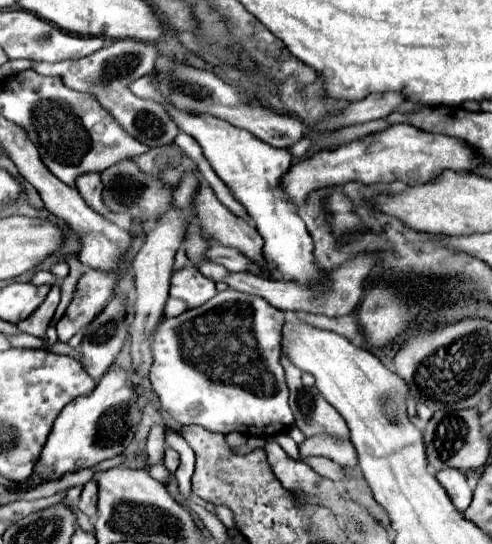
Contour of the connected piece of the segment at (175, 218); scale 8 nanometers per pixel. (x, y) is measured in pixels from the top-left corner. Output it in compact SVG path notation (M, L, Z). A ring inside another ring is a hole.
M186 174L180 182L180 186L174 190L174 208L168 210L148 232L144 246L132 260L132 272L136 282L136 300L134 300L134 320L130 322L130 356L132 356L132 368L140 378L146 378L152 368L152 332L156 332L156 326L164 320L164 304L168 300L168 288L170 288L170 276L172 276L172 264L174 254L182 244L182 238L186 234L186 226L194 218L192 212L192 194L198 188L198 180L192 174Z

